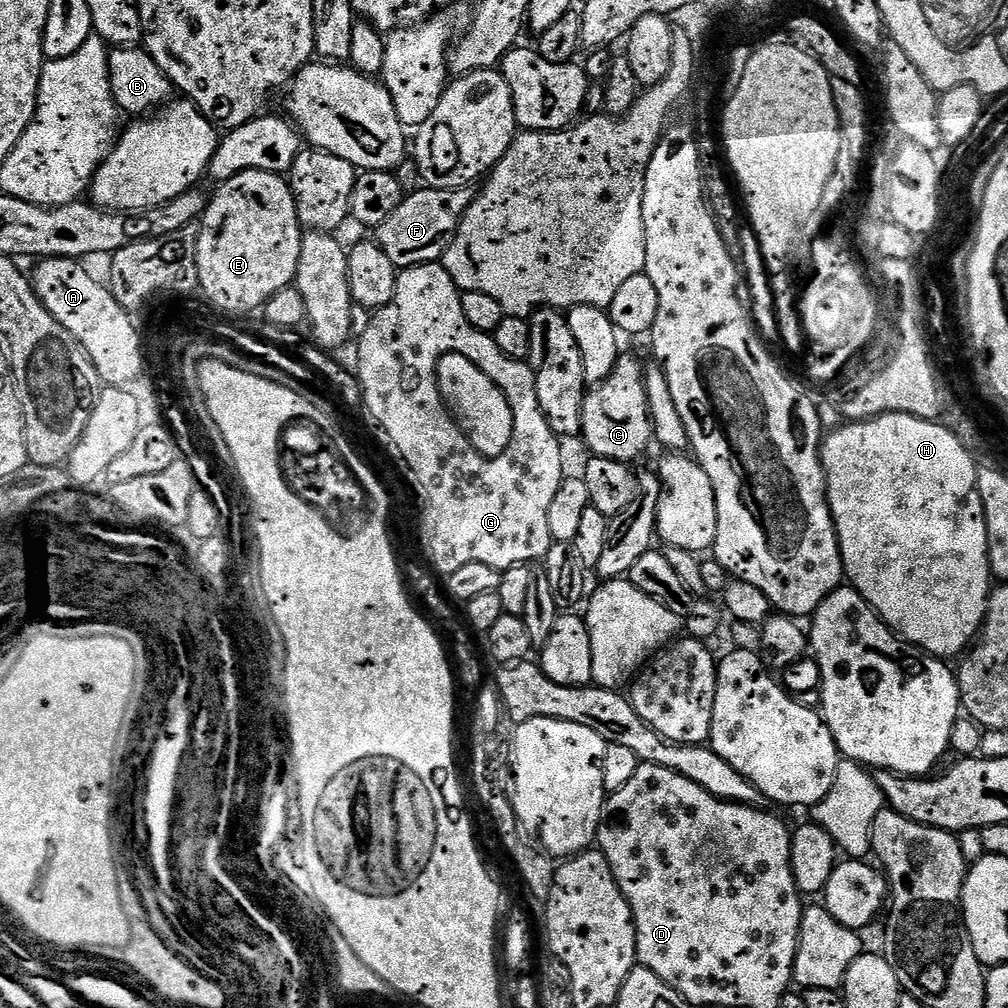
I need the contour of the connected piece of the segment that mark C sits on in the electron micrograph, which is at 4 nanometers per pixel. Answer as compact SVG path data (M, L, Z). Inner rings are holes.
M621 354L603 384L595 385L585 395L582 406L582 441L592 456L633 462L647 450L648 443L653 443L644 369L645 365L639 364L634 357Z

